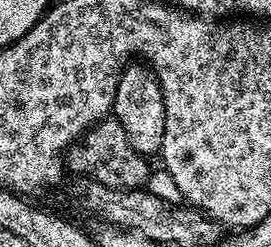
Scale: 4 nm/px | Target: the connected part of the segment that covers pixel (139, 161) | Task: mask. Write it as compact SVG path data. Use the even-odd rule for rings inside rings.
M112 115L102 118L96 125L91 125L77 142L70 146L64 154L65 164L74 173L83 173L83 178L104 183L104 187L113 189L141 189L145 186L152 168L151 162L143 154L138 153L128 143L128 135L124 135L124 127Z

